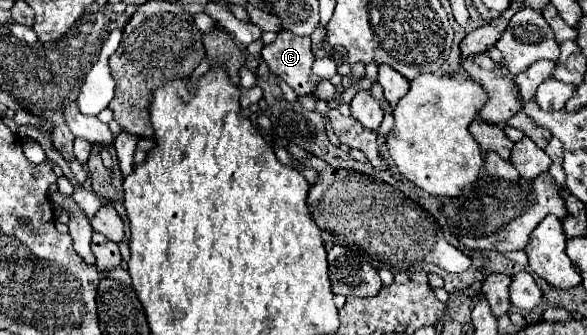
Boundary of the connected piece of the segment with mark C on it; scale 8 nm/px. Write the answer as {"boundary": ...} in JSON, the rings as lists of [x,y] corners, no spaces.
{"boundary":[[[281,30],[274,43],[264,45],[262,59],[268,69],[284,79],[298,95],[310,95],[320,83],[320,77],[312,73],[314,55],[311,47],[310,37]]]}

